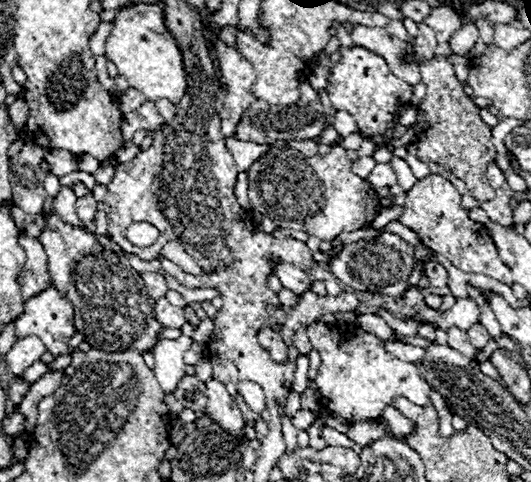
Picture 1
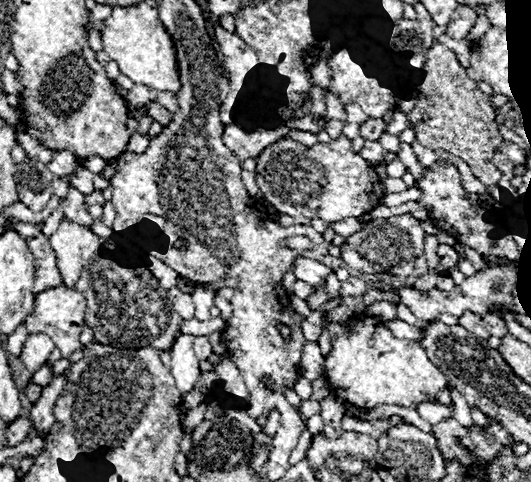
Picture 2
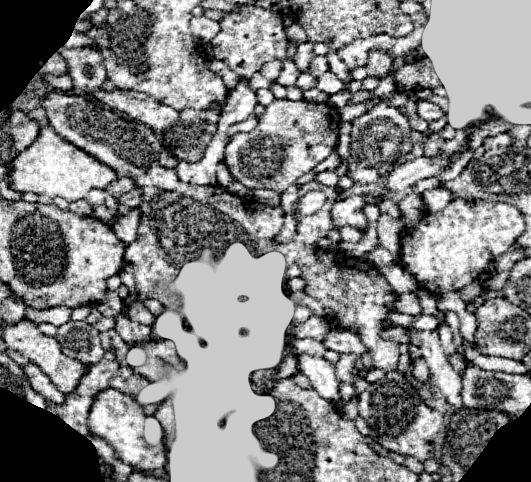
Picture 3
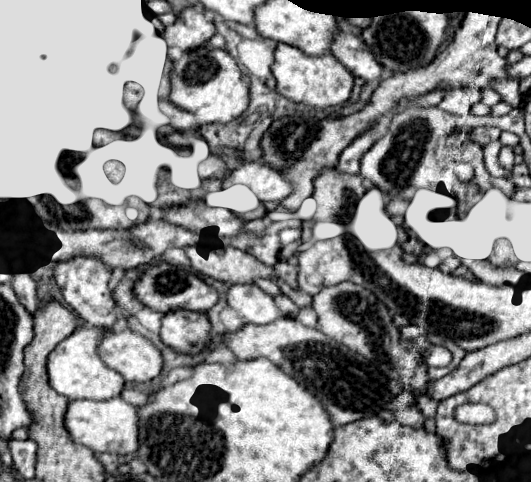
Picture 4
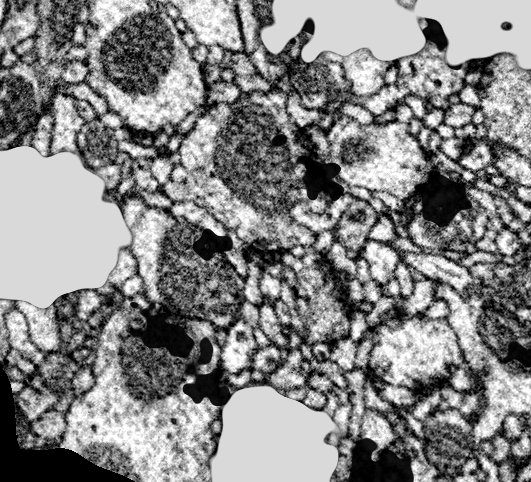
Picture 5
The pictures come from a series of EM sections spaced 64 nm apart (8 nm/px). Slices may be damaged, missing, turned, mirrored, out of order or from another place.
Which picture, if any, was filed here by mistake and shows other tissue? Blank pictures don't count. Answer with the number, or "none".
4

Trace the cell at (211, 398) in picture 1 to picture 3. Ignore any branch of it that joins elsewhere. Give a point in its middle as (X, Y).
(342, 341)

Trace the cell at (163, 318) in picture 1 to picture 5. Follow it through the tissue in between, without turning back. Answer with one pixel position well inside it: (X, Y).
(239, 263)

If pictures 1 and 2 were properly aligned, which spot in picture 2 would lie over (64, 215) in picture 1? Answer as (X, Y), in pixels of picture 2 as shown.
(71, 211)

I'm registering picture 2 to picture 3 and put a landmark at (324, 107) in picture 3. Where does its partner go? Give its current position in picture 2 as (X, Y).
(372, 181)

